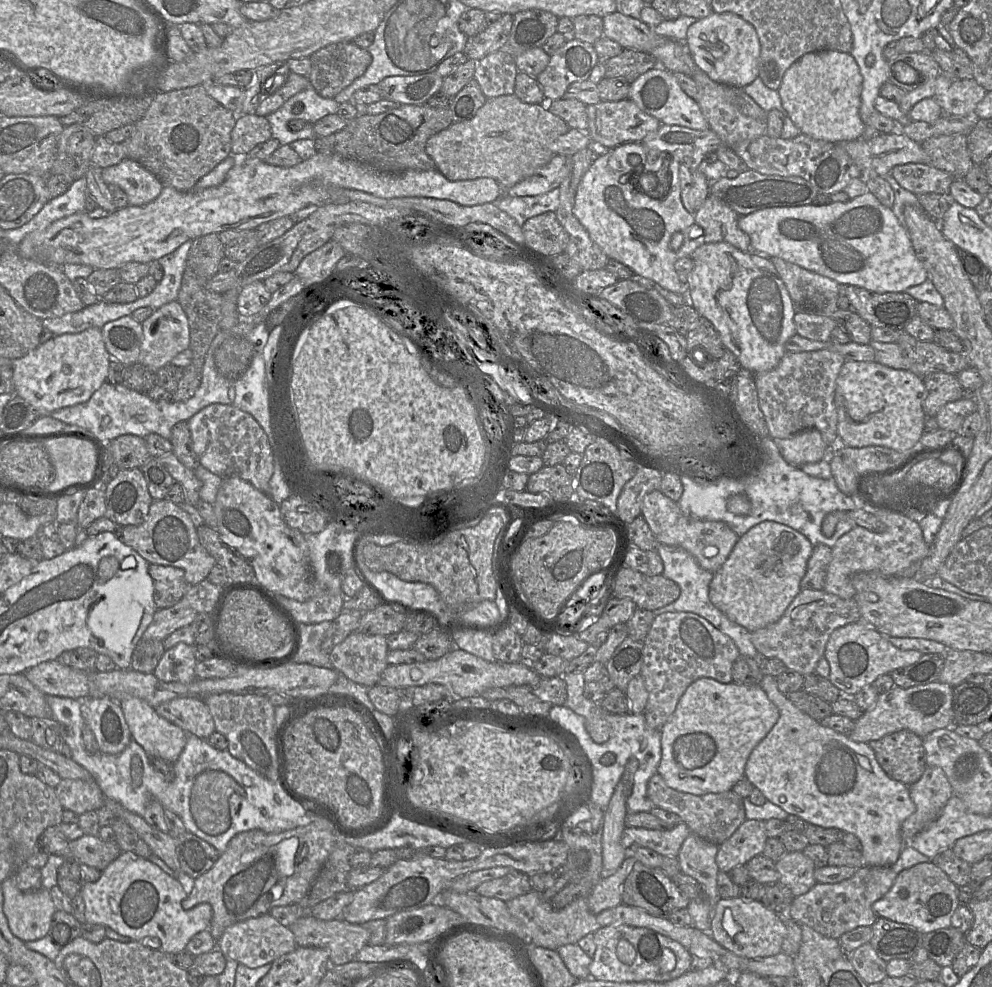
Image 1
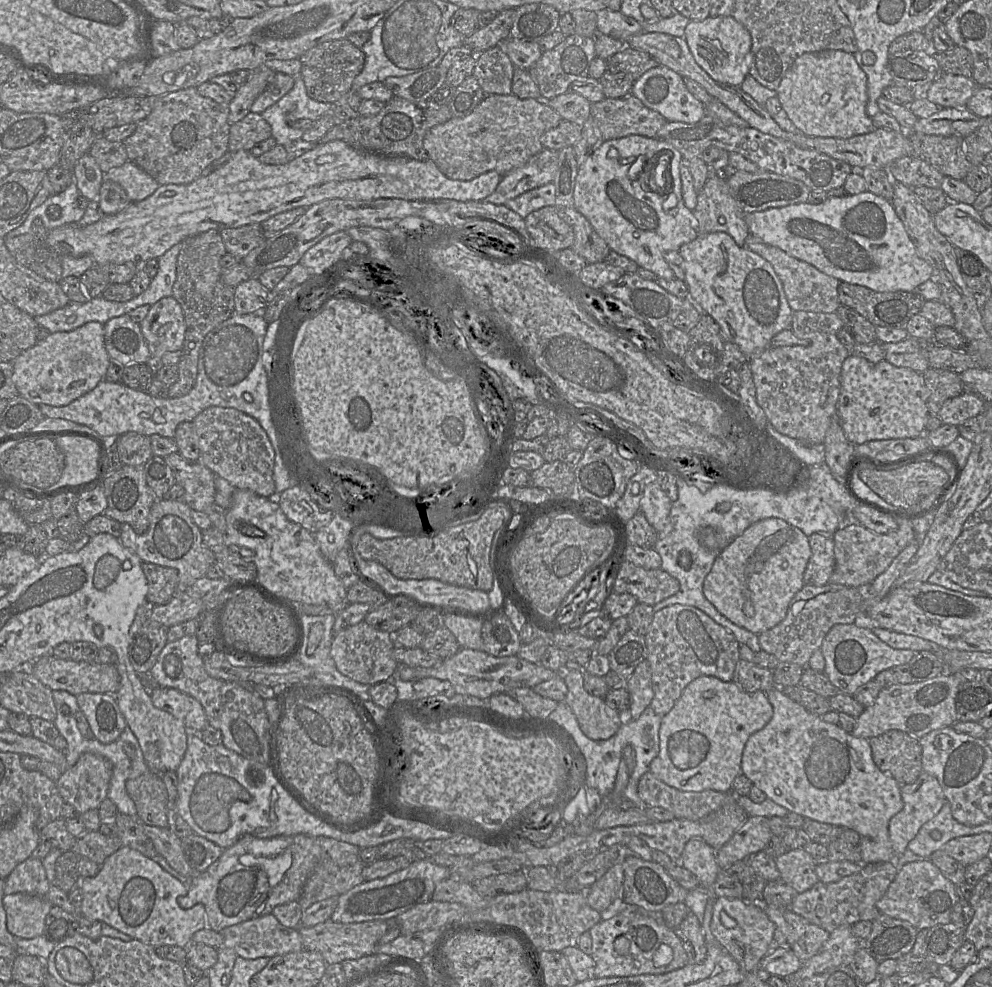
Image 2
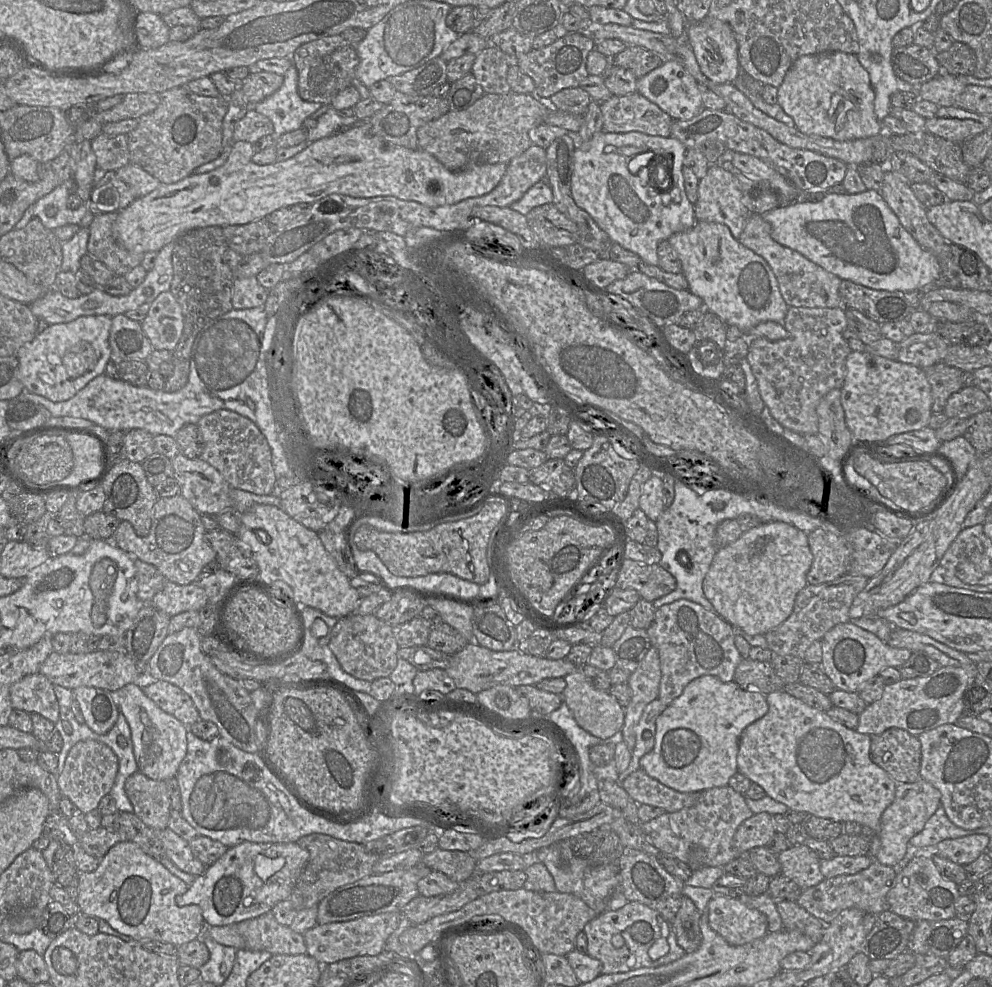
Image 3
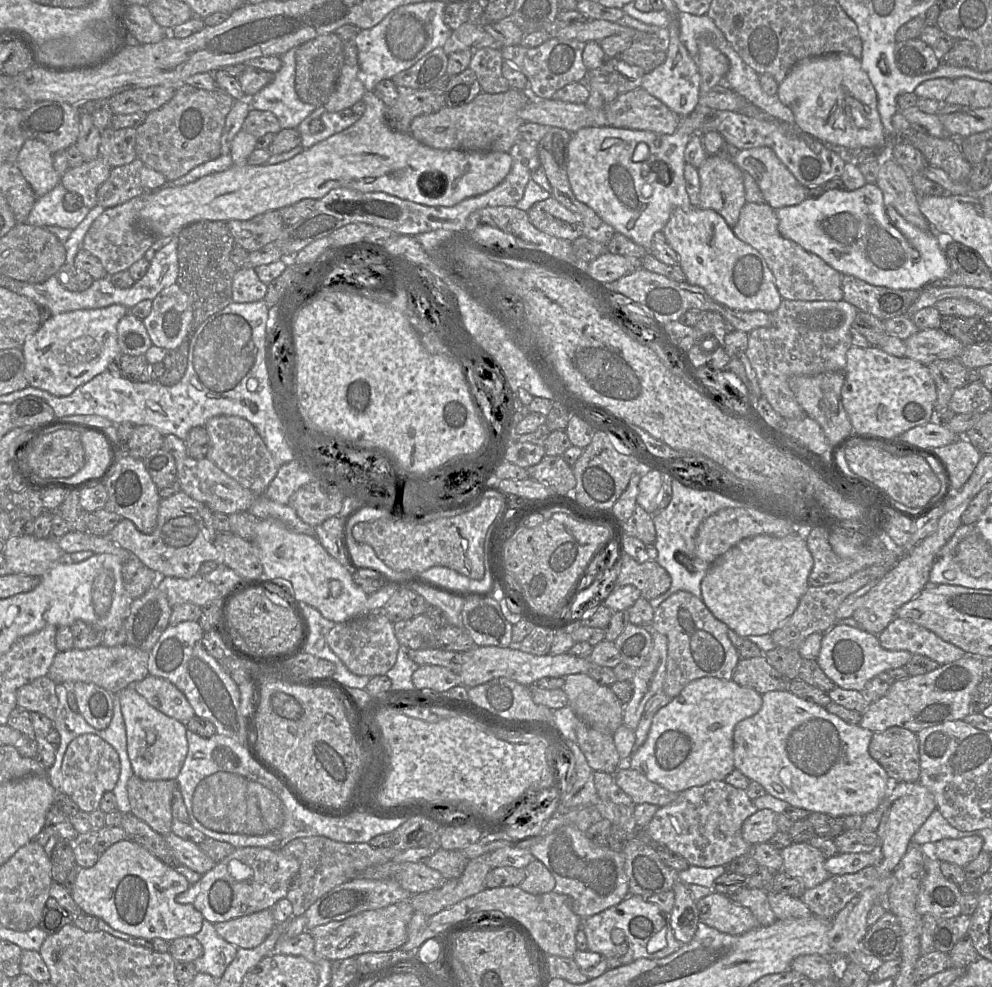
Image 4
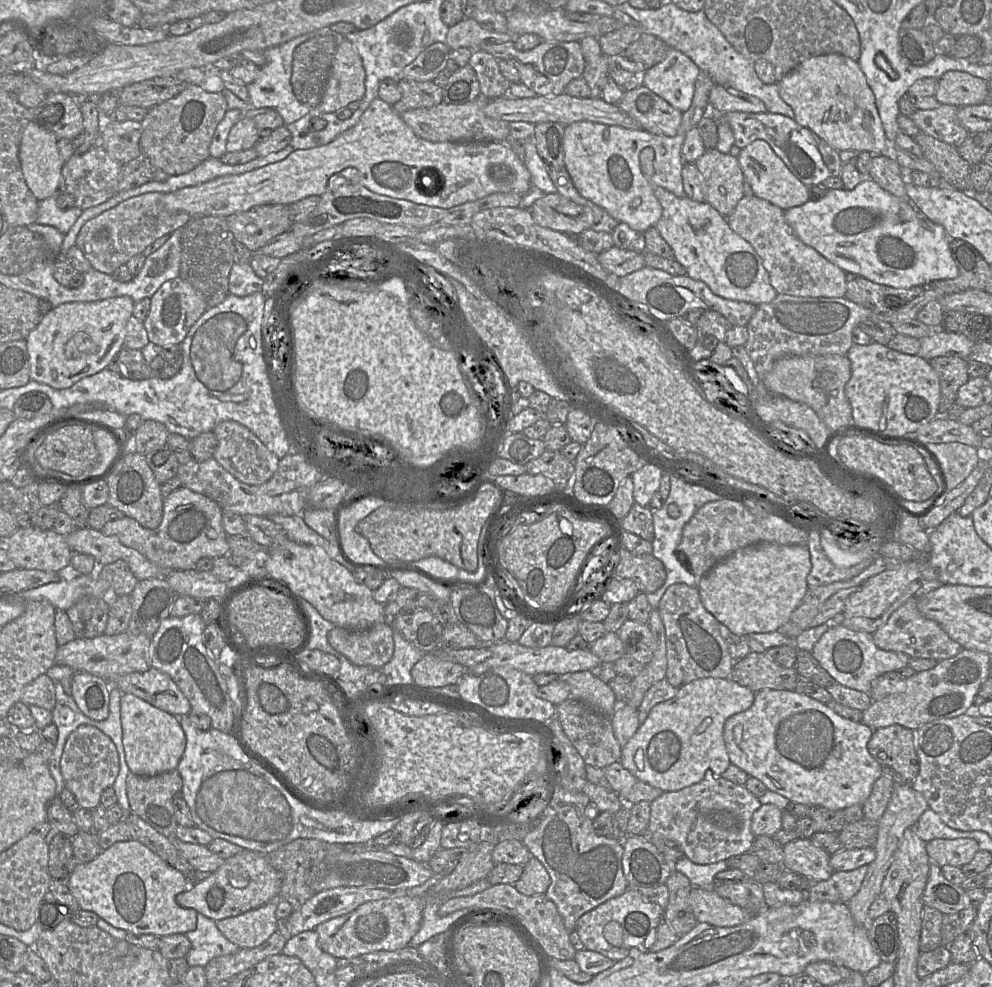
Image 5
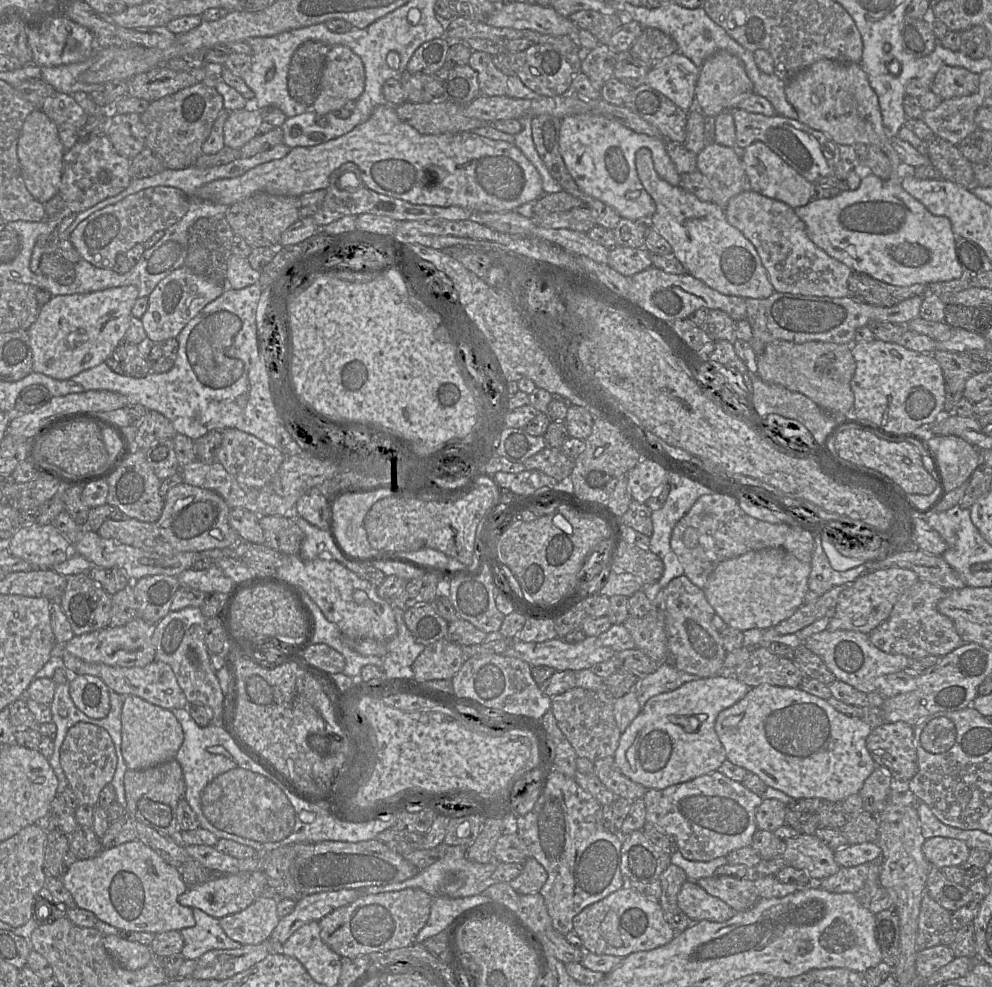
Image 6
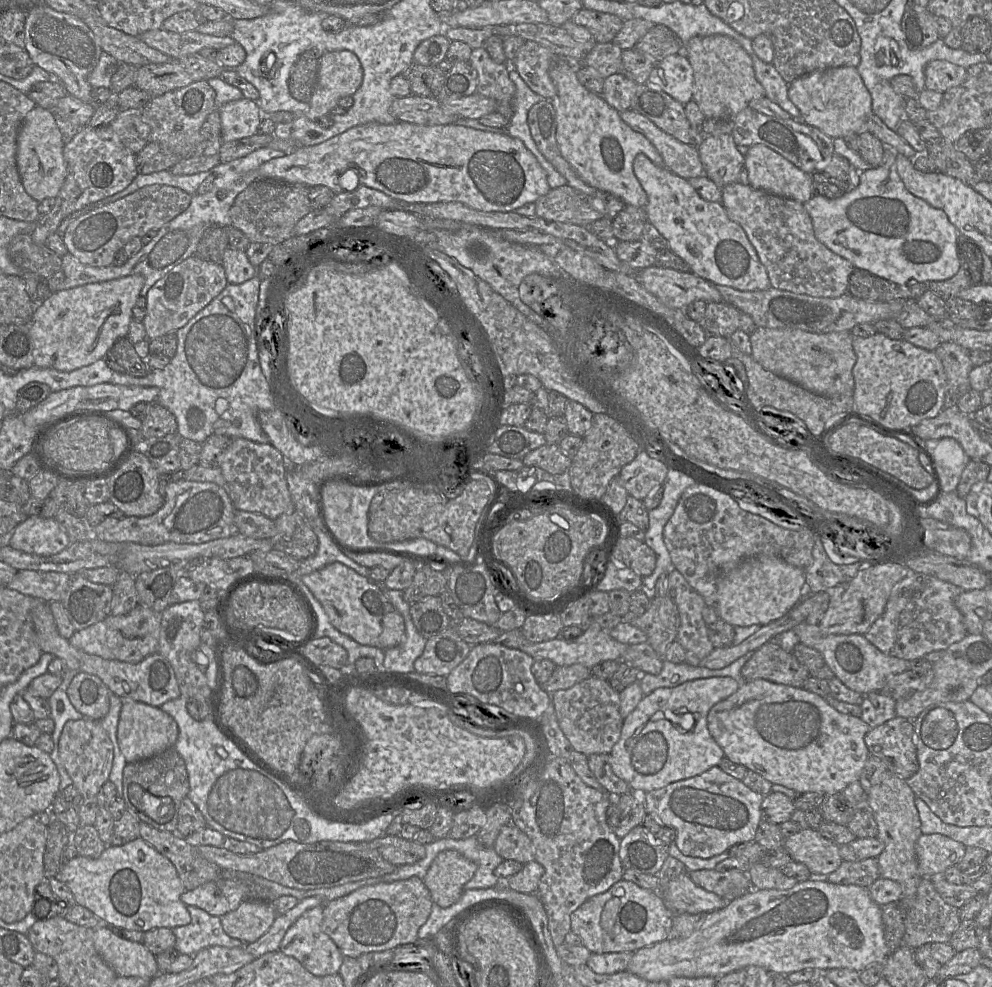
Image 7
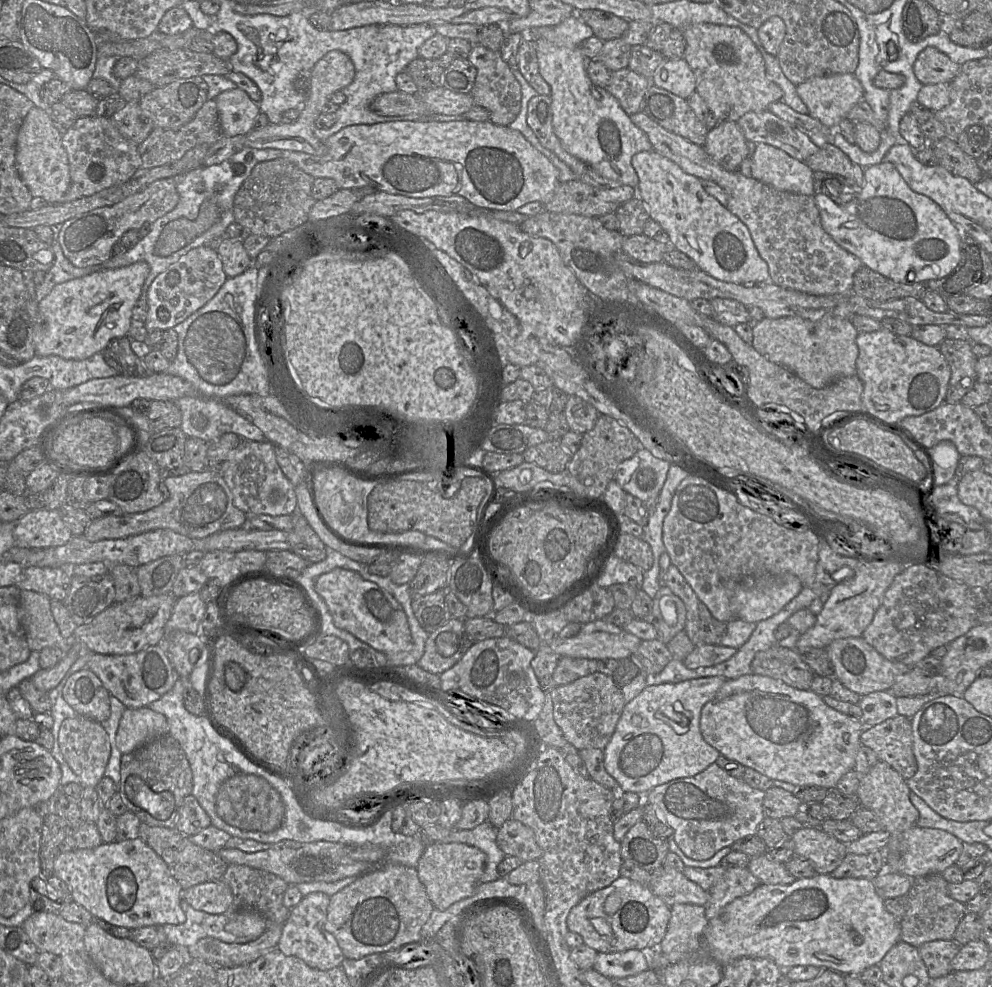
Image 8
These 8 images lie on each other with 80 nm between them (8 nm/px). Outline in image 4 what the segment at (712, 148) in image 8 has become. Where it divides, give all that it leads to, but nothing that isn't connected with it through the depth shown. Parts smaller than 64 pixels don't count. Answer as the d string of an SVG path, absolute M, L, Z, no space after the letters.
M719 154L707 156L697 169L700 179L700 199L697 207L714 210L733 228L739 220L741 209L747 203L743 181L744 172L734 160L722 158Z

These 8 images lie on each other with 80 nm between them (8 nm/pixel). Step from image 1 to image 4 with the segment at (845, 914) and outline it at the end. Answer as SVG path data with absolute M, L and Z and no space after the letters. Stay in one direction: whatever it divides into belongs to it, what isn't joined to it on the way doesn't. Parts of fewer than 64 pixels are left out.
M871 865L852 874L830 875L816 887L805 889L800 899L816 917L833 919L849 901L867 888L873 888L878 901L885 903L890 885L891 874L880 875Z

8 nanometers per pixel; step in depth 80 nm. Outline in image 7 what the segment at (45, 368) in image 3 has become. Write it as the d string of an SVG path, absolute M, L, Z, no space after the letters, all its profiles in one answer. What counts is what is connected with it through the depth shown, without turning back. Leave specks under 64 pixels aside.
M134 274L56 291L42 303L35 304L35 311L30 322L34 365L68 372L103 359L118 339L127 337L129 324L133 319L132 309L140 296L143 285L144 277Z

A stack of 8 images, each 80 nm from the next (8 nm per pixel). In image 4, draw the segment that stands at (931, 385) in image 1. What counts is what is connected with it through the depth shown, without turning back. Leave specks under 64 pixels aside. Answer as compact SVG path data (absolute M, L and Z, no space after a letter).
M958 358L935 360L928 368L936 385L937 399L934 409L941 411L948 407L954 391L967 384L968 368Z

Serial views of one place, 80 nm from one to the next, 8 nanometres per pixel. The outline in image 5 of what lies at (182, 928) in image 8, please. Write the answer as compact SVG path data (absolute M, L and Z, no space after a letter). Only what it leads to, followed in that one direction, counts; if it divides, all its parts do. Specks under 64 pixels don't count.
M201 913L197 914L196 929L184 935L191 943L185 957L190 966L205 967L213 958L233 954L240 949L220 932L215 920Z

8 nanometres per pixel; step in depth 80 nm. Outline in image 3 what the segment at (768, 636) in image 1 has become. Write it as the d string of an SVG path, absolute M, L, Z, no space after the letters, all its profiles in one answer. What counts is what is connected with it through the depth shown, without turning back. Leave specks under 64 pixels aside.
M846 574L820 585L808 584L797 594L791 615L781 625L764 635L768 649L777 655L791 655L803 659L813 642L821 641L834 626L851 620L849 610L853 599L864 589L868 581L869 578L865 576Z

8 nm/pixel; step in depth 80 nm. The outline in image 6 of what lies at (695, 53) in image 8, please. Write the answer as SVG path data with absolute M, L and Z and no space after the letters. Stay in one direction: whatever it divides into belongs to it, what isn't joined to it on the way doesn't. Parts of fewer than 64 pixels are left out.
M719 51L709 57L699 68L695 89L695 108L698 108L704 116L717 117L724 111L736 109L740 101L753 93L753 83L745 71L743 62L729 52Z

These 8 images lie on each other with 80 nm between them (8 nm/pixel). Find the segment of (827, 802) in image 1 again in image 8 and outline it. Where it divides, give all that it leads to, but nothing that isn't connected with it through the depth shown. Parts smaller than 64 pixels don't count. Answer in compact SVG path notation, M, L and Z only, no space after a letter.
M757 674L728 679L702 708L700 731L704 740L724 757L752 768L772 780L800 787L835 788L843 775L853 770L861 744L863 724L831 707L812 690L800 690L780 680Z

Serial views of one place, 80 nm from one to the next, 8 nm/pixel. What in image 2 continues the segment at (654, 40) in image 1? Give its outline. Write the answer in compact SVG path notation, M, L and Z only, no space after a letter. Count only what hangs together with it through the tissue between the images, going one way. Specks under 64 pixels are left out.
M599 10L597 14L597 34L604 34L622 41L643 32L642 25L634 18L613 10Z

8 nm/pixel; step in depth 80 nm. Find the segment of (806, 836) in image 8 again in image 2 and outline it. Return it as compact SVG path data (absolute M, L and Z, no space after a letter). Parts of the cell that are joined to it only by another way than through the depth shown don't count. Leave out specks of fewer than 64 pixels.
M803 848L790 849L775 859L780 879L792 886L798 894L819 882L816 862Z

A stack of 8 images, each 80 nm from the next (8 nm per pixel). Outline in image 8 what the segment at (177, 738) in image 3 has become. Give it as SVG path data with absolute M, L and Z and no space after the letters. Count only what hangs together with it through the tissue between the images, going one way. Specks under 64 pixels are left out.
M148 707L126 708L116 733L116 746L122 754L128 754L144 744L169 734L164 715Z

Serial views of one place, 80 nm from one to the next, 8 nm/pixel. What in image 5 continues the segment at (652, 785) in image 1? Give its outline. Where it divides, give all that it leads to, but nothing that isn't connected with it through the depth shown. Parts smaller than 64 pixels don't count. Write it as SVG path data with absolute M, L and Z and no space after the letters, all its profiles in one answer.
M620 761L610 764L603 771L611 789L629 805L640 801L652 802L664 792L638 779Z

